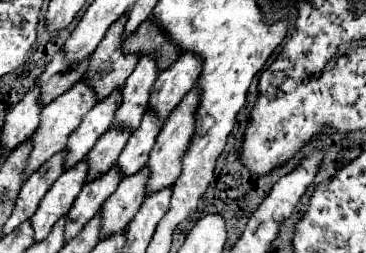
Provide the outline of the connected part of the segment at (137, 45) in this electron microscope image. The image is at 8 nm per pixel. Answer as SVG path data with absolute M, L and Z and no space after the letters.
M147 19L143 21L137 31L125 39L123 53L137 53L137 55L149 55L157 61L159 71L169 69L179 59L177 47L159 31L159 27Z

